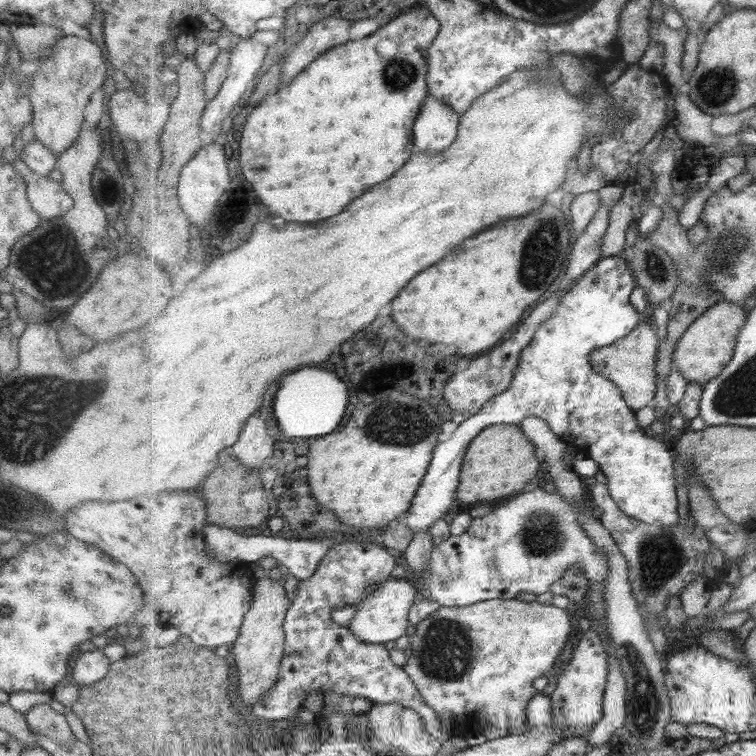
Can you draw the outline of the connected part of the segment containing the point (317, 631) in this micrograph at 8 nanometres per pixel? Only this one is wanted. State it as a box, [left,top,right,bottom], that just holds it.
[251,542,451,742]

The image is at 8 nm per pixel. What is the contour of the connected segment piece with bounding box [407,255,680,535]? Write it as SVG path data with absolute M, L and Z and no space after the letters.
M624 255L603 257L575 282L553 316L541 325L534 339L523 350L512 383L503 392L493 395L473 416L465 418L452 433L451 440L440 442L435 447L431 466L408 512L407 525L415 535L429 533L431 528L451 510L453 502L457 499L463 472L463 458L475 437L488 426L519 425L530 416L547 421L551 430L554 430L563 442L576 446L580 452L588 453L591 458L597 459L602 473L608 478L608 487L613 501L627 516L656 527L679 526L679 500L675 489L676 460L673 460L673 454L660 438L645 434L644 428L639 426L635 410L623 396L619 385L607 375L598 373L591 362L591 353L594 350L615 344L643 322L639 320L641 315L635 310L635 306L629 302L629 296L637 286L634 271Z

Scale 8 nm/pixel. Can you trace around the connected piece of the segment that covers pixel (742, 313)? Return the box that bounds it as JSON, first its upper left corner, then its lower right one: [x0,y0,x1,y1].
[674,300,748,385]

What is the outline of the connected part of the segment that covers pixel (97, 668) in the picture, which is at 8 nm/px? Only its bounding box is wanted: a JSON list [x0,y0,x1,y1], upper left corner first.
[71,649,110,685]

